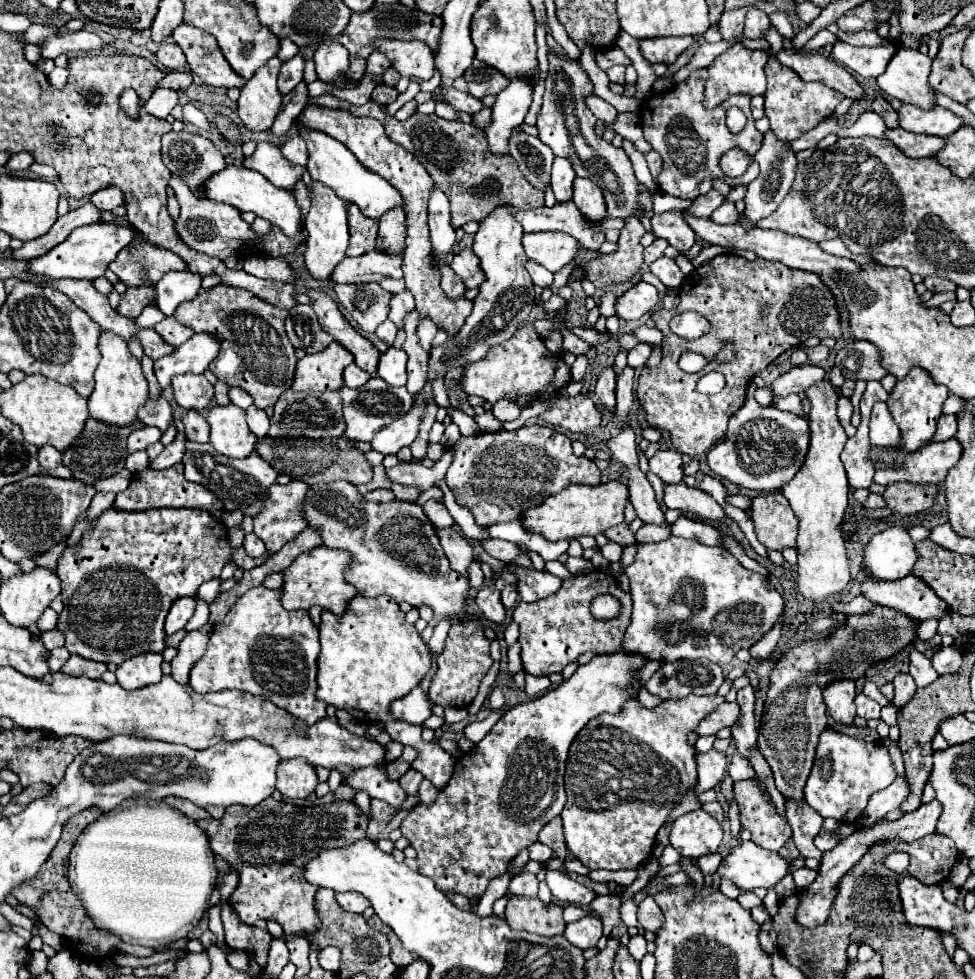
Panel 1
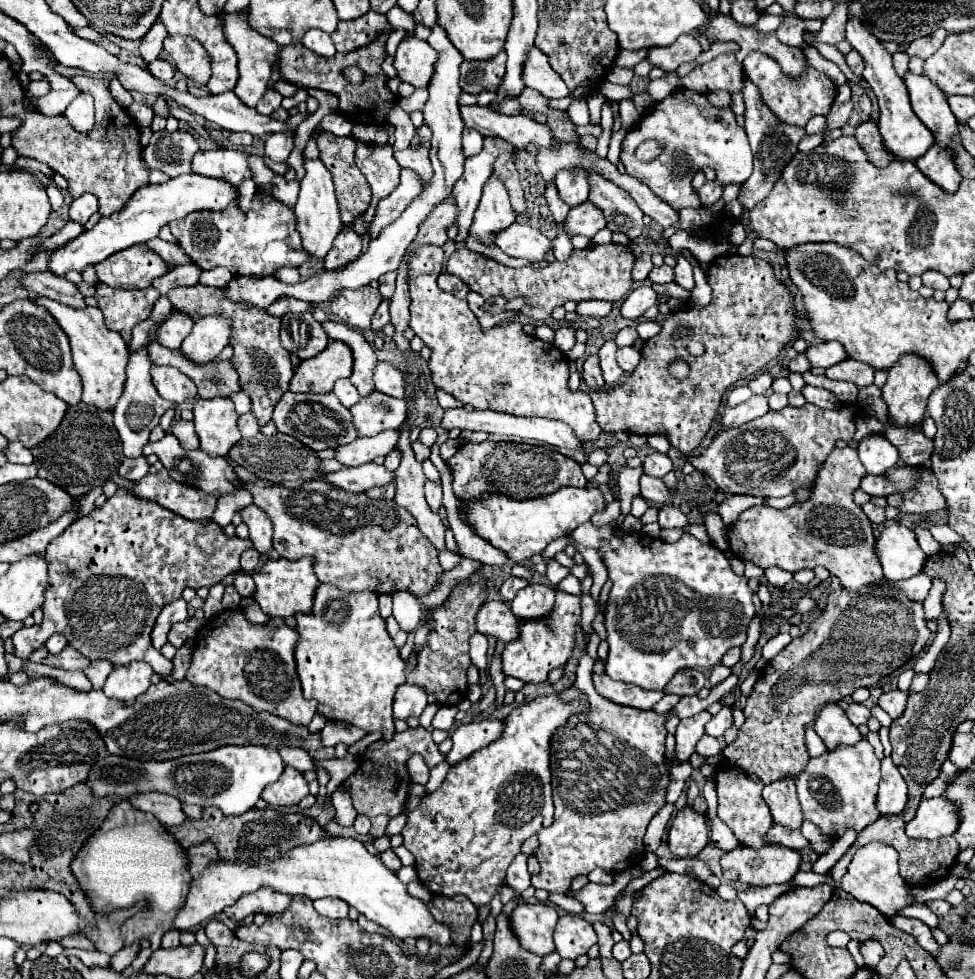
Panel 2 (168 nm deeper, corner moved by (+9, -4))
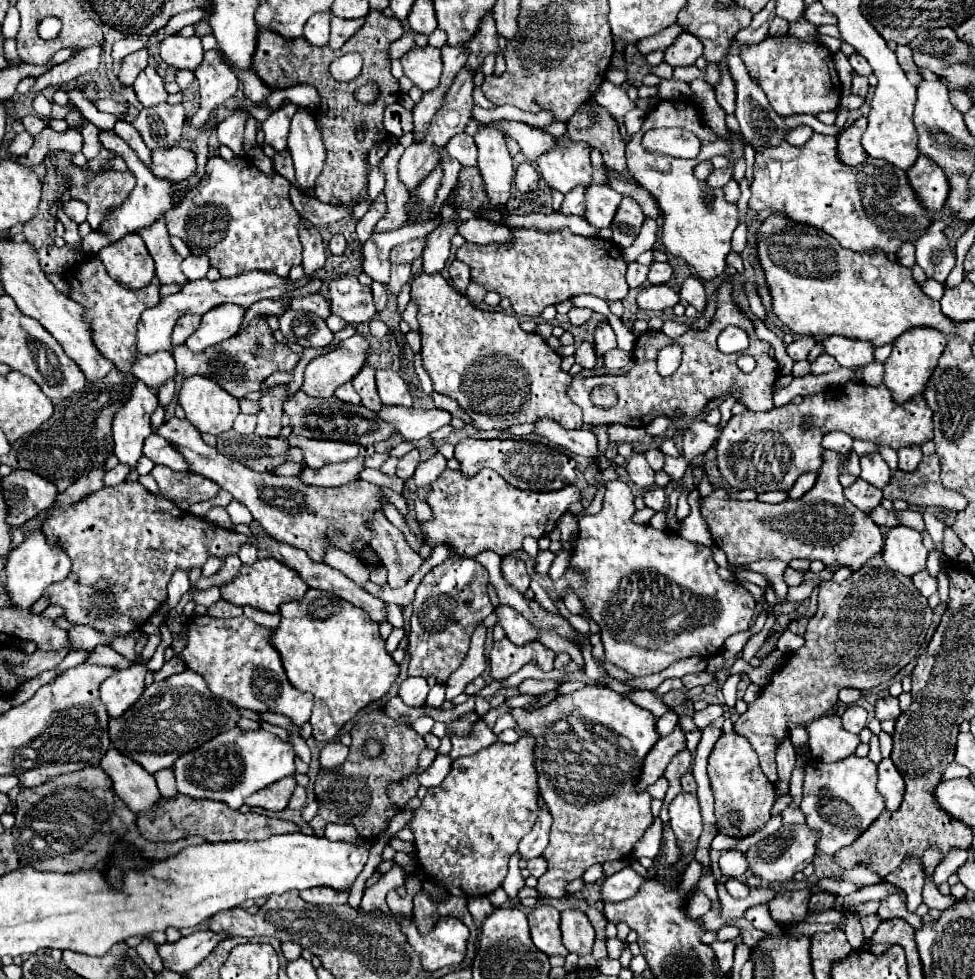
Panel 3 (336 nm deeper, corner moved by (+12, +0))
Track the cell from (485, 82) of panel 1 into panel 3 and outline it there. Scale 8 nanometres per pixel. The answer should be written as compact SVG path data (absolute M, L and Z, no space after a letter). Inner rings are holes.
M486 17L486 21L482 21L482 33L478 33L478 37L474 37L474 41L466 45L466 49L468 49L468 61L464 67L474 73L484 65L486 55L498 51L498 33L492 17Z

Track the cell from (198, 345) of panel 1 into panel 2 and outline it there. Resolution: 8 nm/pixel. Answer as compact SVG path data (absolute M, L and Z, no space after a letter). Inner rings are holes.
M221 315L201 317L195 321L191 335L183 341L181 351L195 363L213 361L229 345L231 321Z

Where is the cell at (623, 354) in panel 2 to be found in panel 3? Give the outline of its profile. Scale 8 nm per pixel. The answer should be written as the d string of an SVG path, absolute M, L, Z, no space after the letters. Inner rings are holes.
M612 349L612 351L606 351L604 367L606 367L606 369L612 369L612 371L618 371L618 369L624 369L630 361L632 361L632 357L630 357L628 351Z

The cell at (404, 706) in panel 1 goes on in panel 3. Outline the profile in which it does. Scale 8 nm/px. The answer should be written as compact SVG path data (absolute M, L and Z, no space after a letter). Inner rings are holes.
M408 677L408 679L400 685L398 695L400 695L400 699L402 699L406 705L420 707L420 705L424 705L428 691L430 691L430 689L428 689L426 679L422 679L422 677Z

